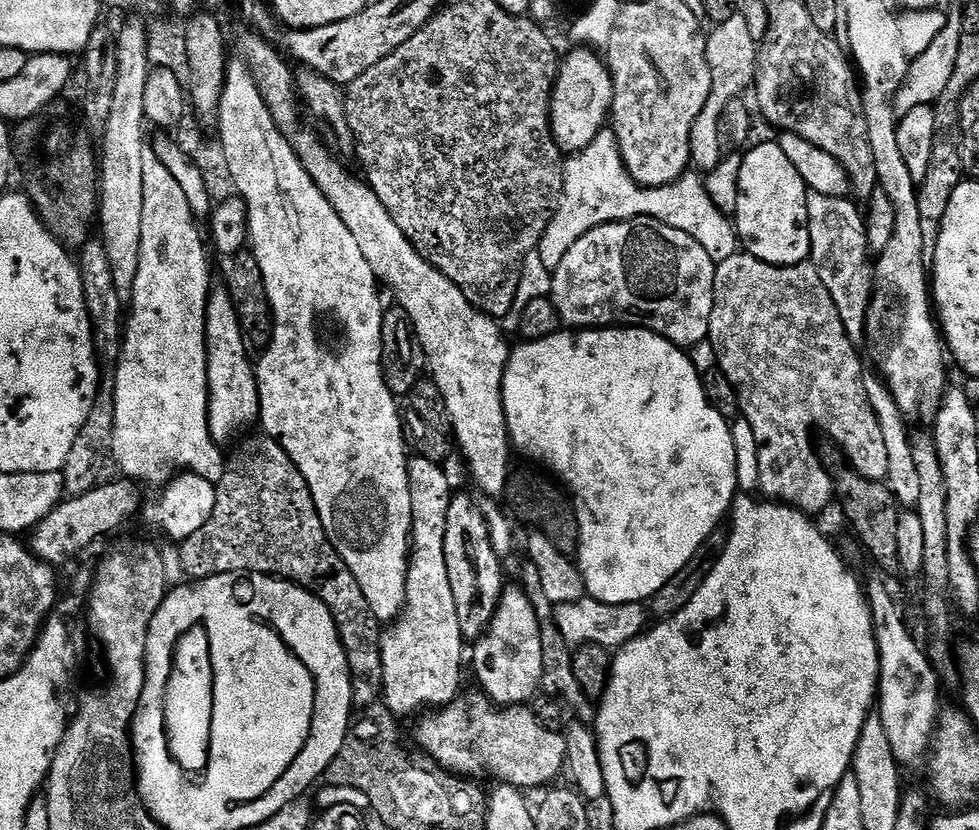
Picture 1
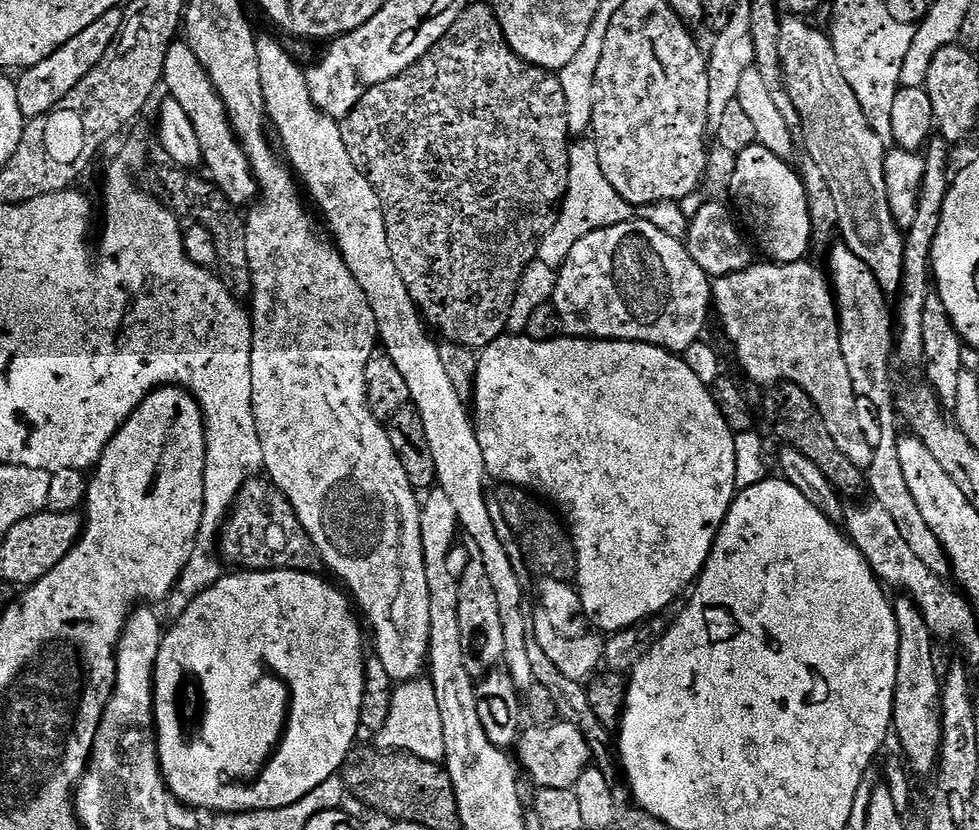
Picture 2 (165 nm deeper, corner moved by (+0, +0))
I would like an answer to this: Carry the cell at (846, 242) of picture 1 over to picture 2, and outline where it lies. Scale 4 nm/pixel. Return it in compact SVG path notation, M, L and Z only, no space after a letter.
M837 242L833 246L832 253L828 256L826 272L830 277L830 287L836 302L836 314L840 321L840 345L842 346L842 354L846 358L846 370L850 370L850 382L854 382L854 390L856 391L856 411L864 418L872 416L872 424L876 427L872 465L866 469L866 484L870 492L872 488L871 499L882 505L886 514L890 514L890 518L894 518L899 532L902 533L902 538L906 538L906 546L910 546L910 550L914 550L914 554L918 554L918 558L922 558L922 562L926 562L926 566L930 566L933 574L941 578L947 577L950 572L950 565L947 556L944 555L944 548L938 542L934 530L930 530L930 526L926 526L926 518L922 518L922 510L918 510L918 502L914 502L914 494L910 494L910 486L906 486L906 478L902 474L902 462L898 458L898 446L896 445L898 439L898 431L896 432L898 400L894 392L892 396L892 372L890 370L890 362L892 363L894 352L894 312L893 309L892 312L888 309L889 297L881 288L878 278L872 273L870 266L866 266L866 262L862 262L862 258L858 258L854 250L848 248L843 242Z

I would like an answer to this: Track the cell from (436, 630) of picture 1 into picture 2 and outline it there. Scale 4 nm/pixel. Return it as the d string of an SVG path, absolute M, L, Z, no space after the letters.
M413 678L399 683L395 688L384 724L374 740L375 747L384 751L408 752L426 761L441 763L444 760L444 752L440 748L443 742L442 719L429 679Z

